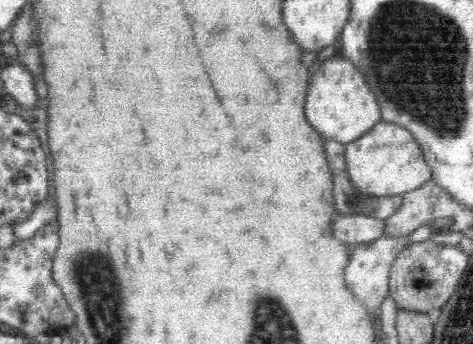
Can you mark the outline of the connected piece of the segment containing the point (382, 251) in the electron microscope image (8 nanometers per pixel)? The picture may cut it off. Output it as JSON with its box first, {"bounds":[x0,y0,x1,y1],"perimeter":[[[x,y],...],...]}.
{"bounds":[344,235,411,311],"perimeter":[[[408,235],[399,237],[379,237],[366,244],[358,244],[351,251],[351,259],[344,271],[345,280],[353,295],[367,311],[380,307],[381,302],[390,295],[390,267],[391,264],[411,245]]]}

